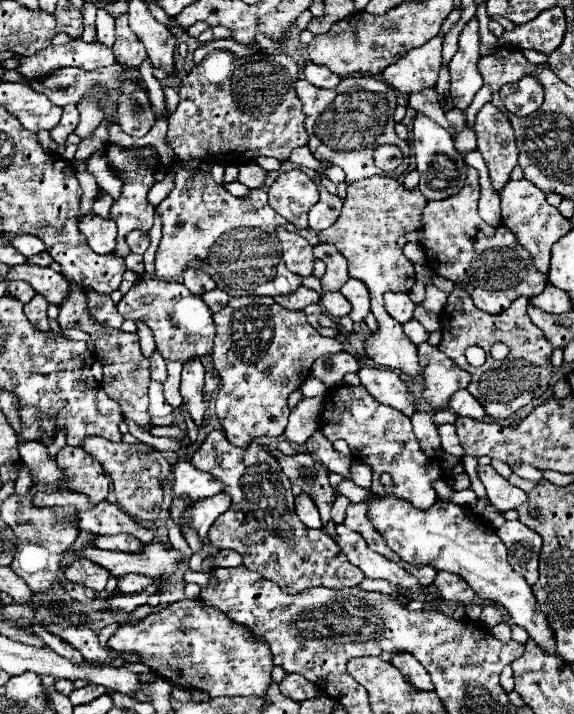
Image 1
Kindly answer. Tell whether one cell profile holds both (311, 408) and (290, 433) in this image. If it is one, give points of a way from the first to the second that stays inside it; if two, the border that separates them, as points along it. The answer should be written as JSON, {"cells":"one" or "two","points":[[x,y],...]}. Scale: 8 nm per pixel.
{"cells":"one","points":[[296,417]]}

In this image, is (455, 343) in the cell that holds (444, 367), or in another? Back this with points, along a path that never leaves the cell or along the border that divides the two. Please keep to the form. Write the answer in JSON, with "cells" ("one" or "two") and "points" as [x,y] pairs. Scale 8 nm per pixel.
{"cells":"two","points":[[438,347],[447,357],[453,359],[461,369],[471,374],[472,379],[467,390]]}

